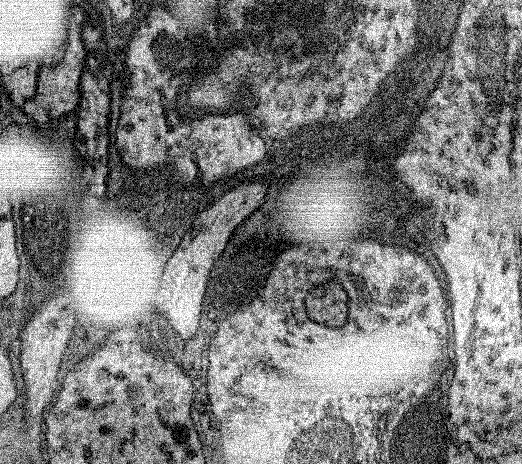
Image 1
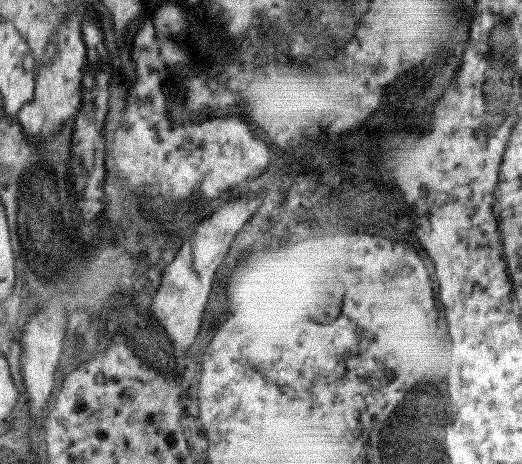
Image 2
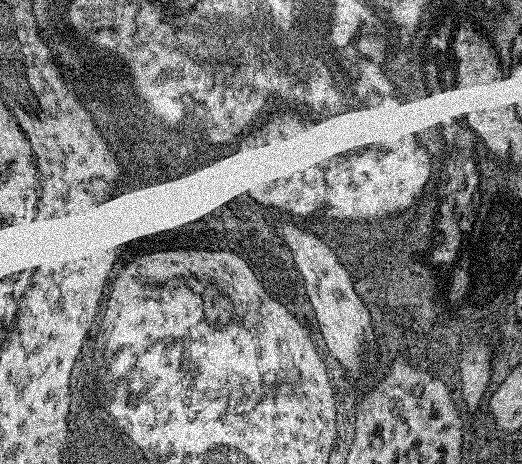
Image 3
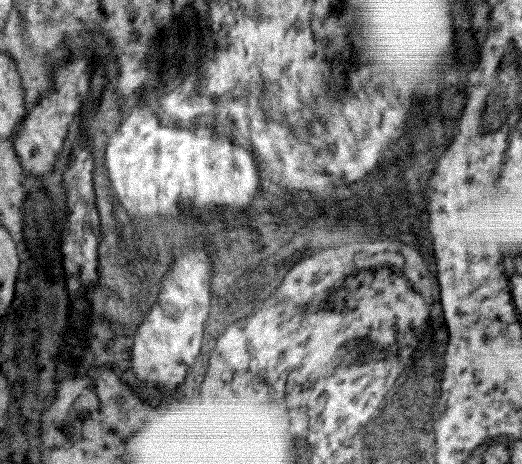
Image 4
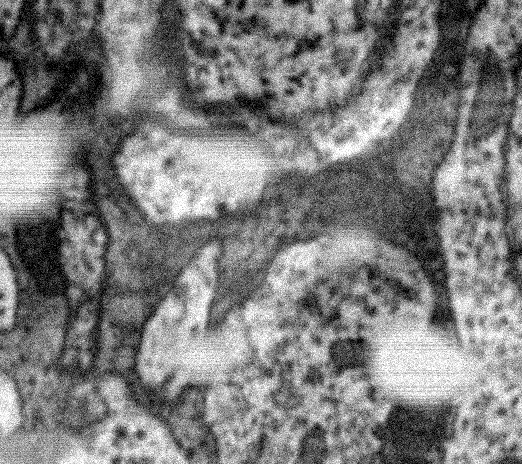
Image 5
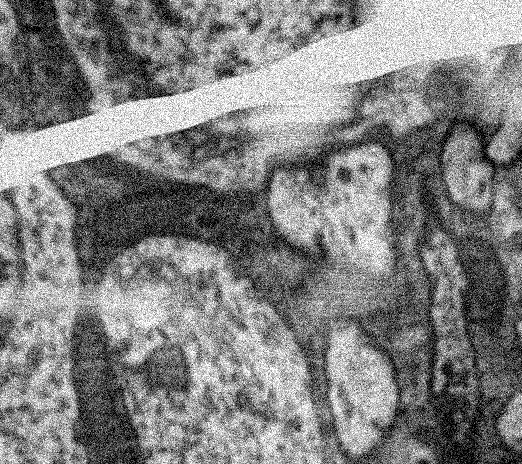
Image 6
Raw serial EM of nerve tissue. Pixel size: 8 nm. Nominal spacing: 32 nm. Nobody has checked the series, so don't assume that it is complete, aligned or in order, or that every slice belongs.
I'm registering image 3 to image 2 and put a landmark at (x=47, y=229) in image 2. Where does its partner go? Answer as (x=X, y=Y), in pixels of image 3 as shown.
(x=493, y=248)

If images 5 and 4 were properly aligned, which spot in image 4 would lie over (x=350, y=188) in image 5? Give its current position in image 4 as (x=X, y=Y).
(x=371, y=205)

